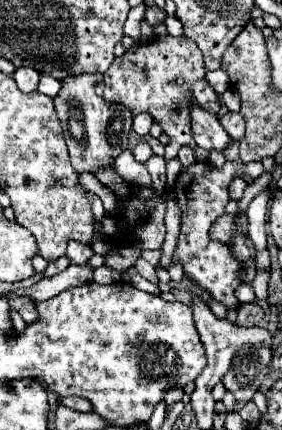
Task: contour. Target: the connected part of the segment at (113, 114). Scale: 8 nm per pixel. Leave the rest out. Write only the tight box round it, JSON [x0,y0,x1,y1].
[55,74,133,174]

